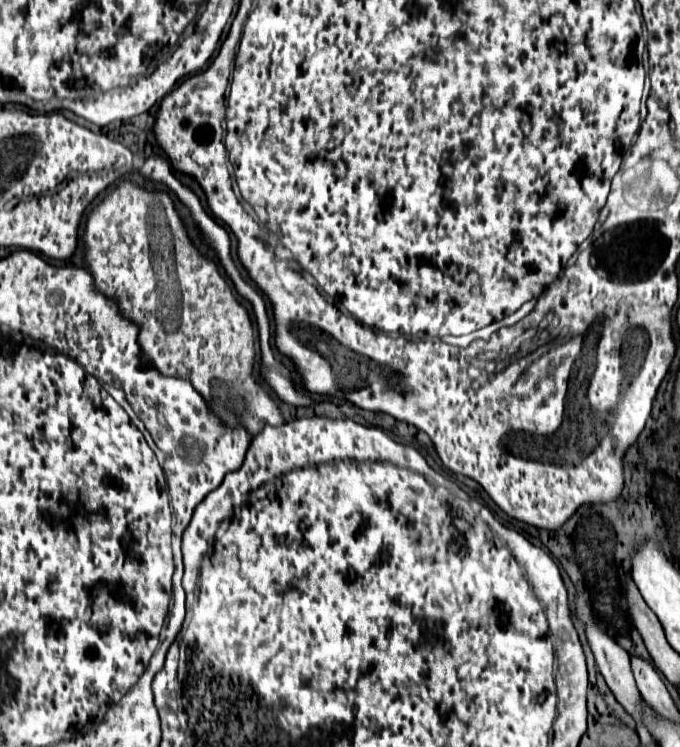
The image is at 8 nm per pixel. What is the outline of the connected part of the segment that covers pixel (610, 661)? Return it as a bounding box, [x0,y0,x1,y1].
[573,592,641,722]

